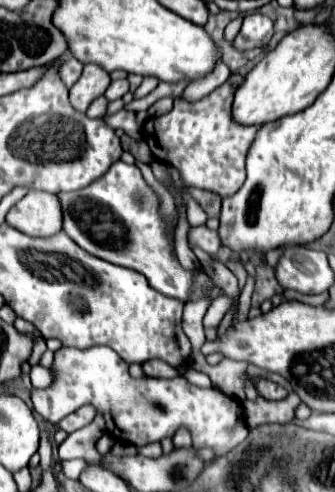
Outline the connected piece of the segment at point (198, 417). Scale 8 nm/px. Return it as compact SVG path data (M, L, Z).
M60 348L52 370L56 374L56 382L46 390L32 390L36 412L40 412L40 416L44 416L50 424L58 424L84 404L92 404L98 412L102 412L106 430L134 446L158 442L166 436L172 438L180 426L186 426L192 432L194 446L212 446L216 456L222 456L248 436L238 400L226 396L218 388L194 386L184 376L176 376L172 380L136 380L128 374L128 364L112 348Z

